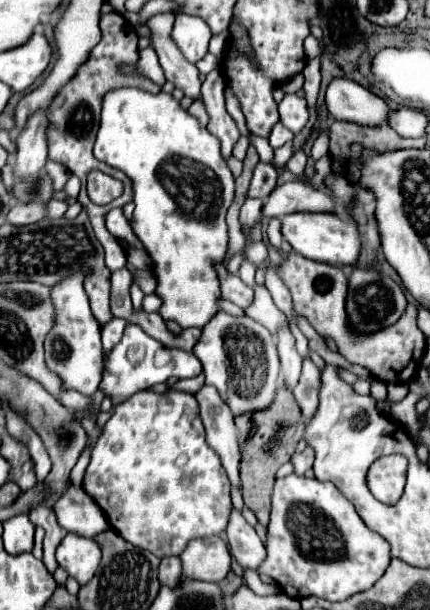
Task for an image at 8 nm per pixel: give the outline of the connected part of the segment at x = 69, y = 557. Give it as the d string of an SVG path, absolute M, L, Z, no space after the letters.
M67 533L57 547L57 563L67 569L81 585L89 583L101 561L101 549L95 539Z

